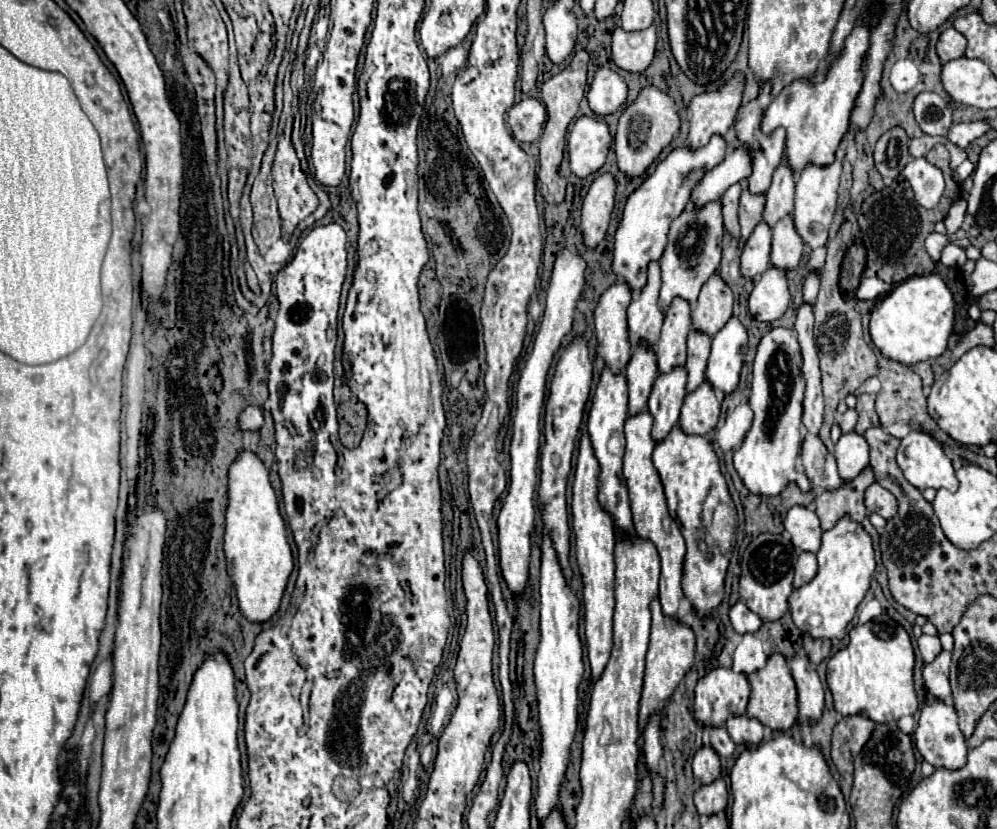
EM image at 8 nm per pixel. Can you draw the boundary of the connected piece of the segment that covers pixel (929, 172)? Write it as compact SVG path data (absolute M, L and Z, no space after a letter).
M913 158L903 168L901 174L911 184L913 192L915 192L915 200L923 208L935 208L937 206L937 202L943 194L943 188L945 188L943 172L937 166L929 164L925 158Z

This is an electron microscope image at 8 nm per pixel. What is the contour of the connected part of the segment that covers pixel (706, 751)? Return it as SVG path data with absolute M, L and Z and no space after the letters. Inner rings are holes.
M701 746L693 756L693 774L701 780L701 784L711 784L721 776L719 756L711 746Z

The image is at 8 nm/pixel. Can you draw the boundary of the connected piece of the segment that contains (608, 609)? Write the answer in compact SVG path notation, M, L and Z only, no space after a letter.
M585 432L579 440L579 458L573 480L573 532L575 532L575 554L577 564L583 576L583 608L585 608L585 642L591 664L591 682L597 682L611 658L613 648L613 584L615 584L615 562L613 562L613 546L615 546L615 528L613 518L599 502L599 462L593 454L593 446L589 434Z

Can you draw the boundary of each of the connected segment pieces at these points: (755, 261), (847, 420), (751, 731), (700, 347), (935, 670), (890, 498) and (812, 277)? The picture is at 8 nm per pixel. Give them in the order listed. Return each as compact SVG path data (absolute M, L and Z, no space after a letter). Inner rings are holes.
M759 222L749 240L745 242L741 254L743 276L755 280L759 274L763 274L765 268L769 268L771 264L769 254L771 254L771 228L767 226L767 222Z
M847 410L843 416L839 416L839 426L843 432L851 432L857 424L857 412L855 410Z
M731 716L725 722L725 728L735 744L757 746L763 740L763 724L749 716Z
M691 328L689 338L687 338L687 362L685 368L689 372L689 380L687 380L687 392L693 392L693 388L697 388L697 384L701 384L701 380L705 380L705 368L707 368L707 358L711 352L711 336Z
M943 650L933 664L925 664L923 668L923 680L925 688L931 696L937 700L949 700L951 686L949 686L949 664L952 661L952 653Z
M877 482L871 484L865 492L865 506L869 512L875 512L879 516L883 516L885 520L893 518L897 514L897 500L895 496L885 490L883 486L879 486Z
M809 272L805 284L803 284L803 302L805 304L815 304L815 298L817 298L817 292L819 292L819 276Z

